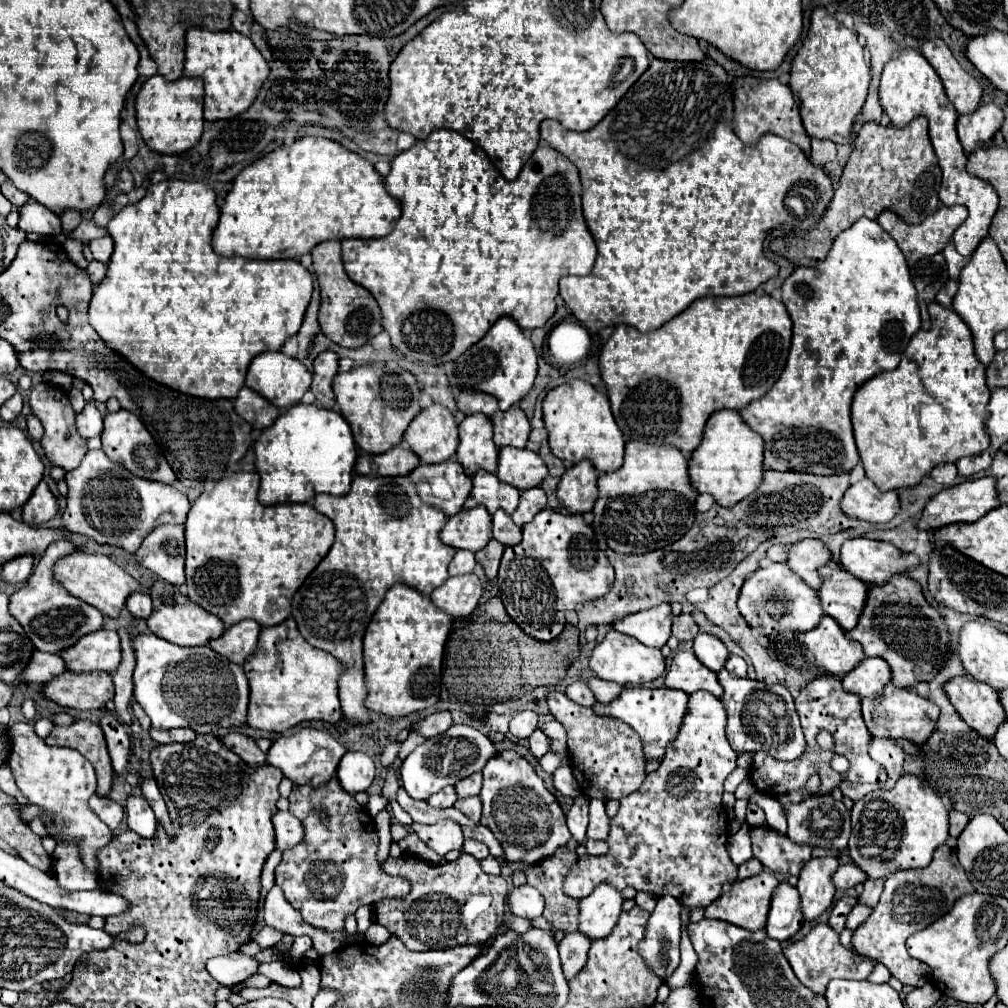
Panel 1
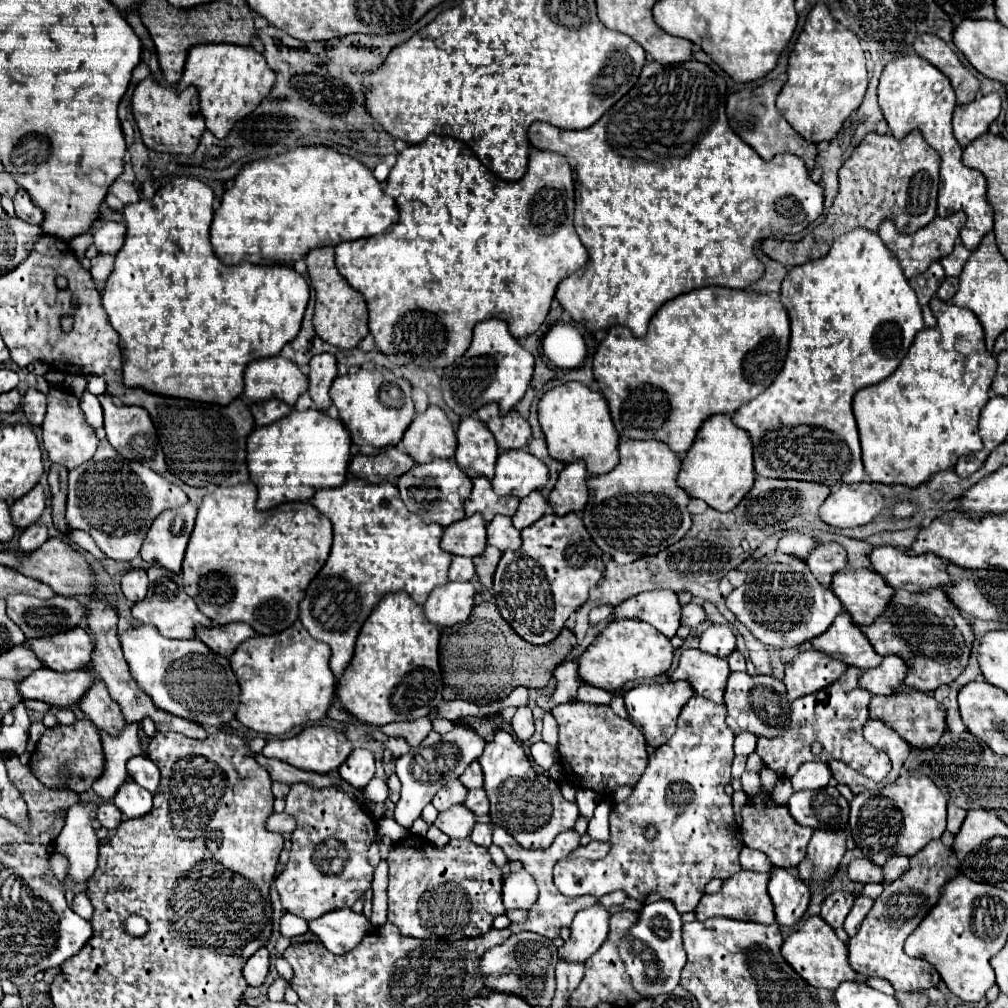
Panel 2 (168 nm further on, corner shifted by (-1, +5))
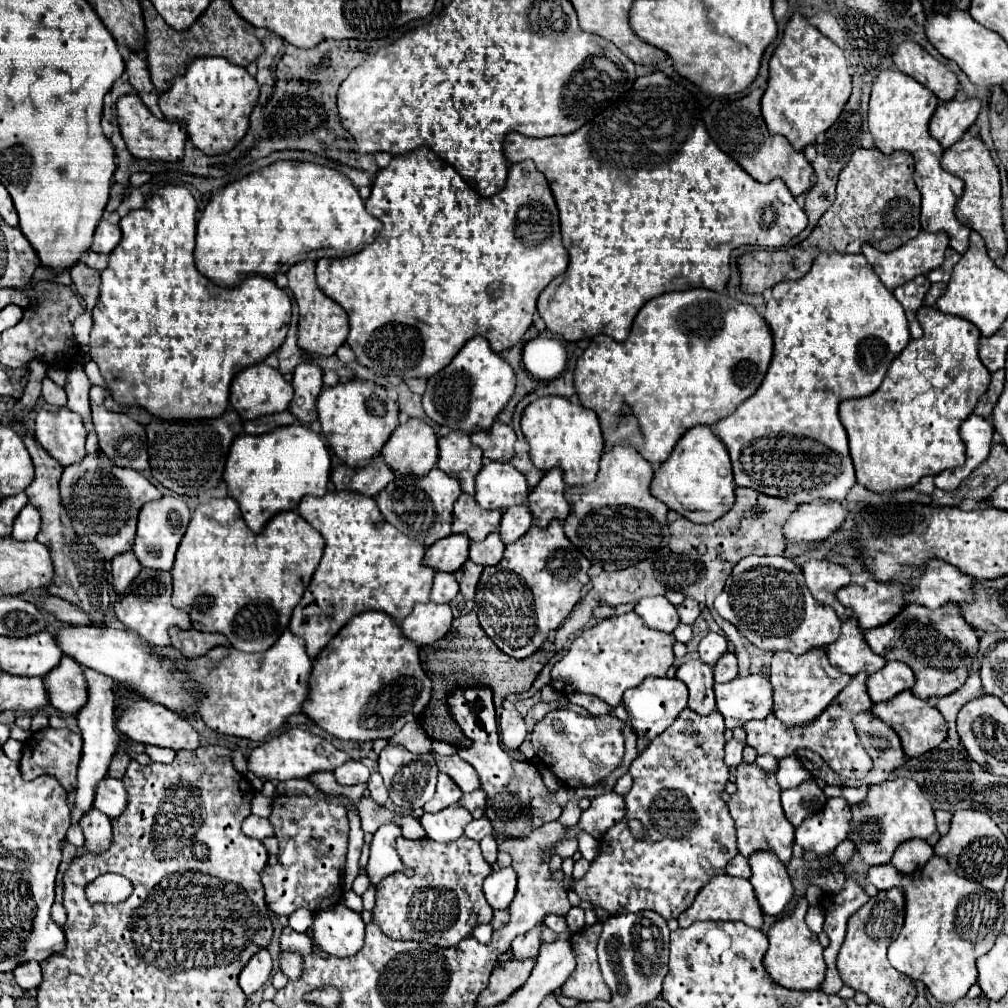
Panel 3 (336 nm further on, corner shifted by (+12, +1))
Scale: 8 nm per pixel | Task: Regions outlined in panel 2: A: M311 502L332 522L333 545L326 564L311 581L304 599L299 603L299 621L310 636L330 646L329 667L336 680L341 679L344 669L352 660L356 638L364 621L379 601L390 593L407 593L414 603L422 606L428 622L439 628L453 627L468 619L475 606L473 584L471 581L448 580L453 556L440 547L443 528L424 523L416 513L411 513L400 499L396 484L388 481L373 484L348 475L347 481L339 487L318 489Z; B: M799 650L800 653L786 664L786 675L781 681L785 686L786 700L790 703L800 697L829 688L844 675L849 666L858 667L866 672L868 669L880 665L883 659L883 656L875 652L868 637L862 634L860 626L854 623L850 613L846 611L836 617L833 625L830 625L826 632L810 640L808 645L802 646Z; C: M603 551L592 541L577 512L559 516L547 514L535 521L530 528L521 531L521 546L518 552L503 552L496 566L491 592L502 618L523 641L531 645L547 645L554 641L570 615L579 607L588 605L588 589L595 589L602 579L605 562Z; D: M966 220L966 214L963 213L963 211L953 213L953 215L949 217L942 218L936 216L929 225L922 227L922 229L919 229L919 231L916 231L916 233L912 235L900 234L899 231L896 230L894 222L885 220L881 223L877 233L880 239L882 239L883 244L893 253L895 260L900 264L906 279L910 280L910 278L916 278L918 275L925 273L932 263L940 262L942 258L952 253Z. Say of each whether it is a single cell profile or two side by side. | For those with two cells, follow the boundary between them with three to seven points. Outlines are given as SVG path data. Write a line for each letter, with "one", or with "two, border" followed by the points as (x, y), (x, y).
A: two, border (448, 581), (435, 587), (429, 593), (423, 605)
B: two, border (808, 645), (810, 644), (839, 660), (844, 660), (849, 665)
C: one
D: one

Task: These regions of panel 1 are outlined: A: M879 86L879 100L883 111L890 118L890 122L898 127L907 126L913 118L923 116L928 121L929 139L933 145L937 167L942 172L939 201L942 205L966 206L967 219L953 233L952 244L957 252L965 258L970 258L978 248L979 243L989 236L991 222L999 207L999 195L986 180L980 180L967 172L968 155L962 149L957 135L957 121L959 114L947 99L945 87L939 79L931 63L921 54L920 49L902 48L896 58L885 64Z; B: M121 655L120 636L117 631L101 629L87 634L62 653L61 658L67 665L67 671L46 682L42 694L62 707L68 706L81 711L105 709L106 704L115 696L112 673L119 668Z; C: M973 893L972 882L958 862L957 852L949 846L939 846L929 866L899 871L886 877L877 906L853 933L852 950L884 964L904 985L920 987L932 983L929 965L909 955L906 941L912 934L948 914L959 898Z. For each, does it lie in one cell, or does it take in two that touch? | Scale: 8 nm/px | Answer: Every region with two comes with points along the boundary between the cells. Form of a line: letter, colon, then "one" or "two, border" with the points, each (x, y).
A: one
B: two, border (67, 671), (104, 670), (111, 673)
C: one

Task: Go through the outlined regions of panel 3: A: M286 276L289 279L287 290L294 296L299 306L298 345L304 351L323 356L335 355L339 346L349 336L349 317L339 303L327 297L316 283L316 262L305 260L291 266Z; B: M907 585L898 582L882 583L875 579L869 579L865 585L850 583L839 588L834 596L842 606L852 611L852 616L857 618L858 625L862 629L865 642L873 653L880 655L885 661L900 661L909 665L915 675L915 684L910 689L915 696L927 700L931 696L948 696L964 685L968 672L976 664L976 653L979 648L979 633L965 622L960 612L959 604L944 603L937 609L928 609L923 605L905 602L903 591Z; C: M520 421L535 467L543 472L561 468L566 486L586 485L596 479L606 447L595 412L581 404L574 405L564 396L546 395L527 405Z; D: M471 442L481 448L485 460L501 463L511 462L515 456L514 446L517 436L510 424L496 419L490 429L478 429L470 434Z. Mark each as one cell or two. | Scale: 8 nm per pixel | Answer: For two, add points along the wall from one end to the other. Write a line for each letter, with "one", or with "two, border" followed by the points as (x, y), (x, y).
A: one
B: two, border (906, 602), (896, 614), (883, 624), (862, 631)
C: one
D: one

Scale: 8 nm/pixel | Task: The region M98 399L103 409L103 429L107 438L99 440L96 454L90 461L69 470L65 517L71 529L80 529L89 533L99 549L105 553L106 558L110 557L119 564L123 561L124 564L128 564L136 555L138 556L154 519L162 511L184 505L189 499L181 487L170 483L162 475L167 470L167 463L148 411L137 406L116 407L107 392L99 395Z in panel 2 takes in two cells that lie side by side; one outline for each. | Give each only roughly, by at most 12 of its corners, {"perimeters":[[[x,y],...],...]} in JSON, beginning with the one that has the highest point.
{"perimeters":[[[98,399],[103,429],[127,461],[158,474],[165,455],[148,411]],[[107,438],[69,470],[66,520],[128,564],[189,501]]]}

